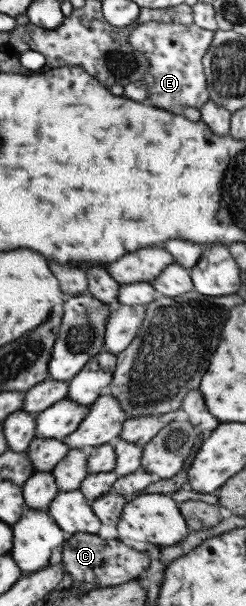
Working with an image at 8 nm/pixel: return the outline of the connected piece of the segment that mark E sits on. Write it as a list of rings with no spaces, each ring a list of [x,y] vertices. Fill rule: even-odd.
[[[143,22],[129,32],[129,45],[149,63],[141,80],[146,88],[144,103],[178,115],[185,107],[199,110],[208,101],[202,57],[211,43],[213,32],[193,23],[179,25],[161,22]]]

